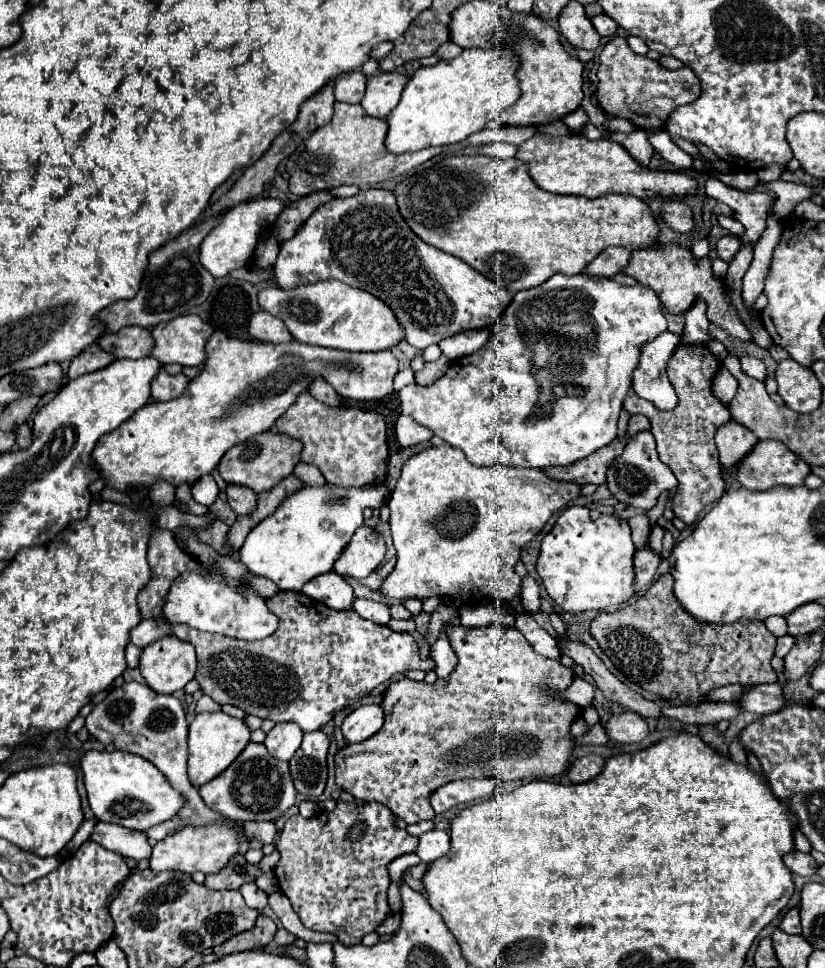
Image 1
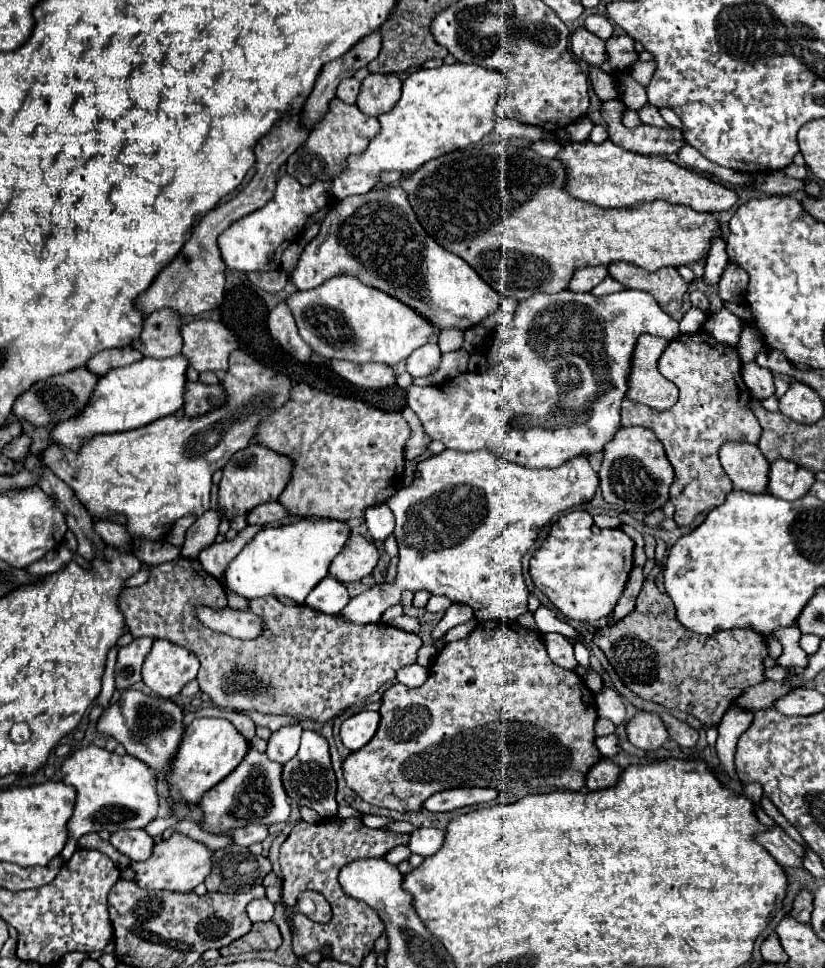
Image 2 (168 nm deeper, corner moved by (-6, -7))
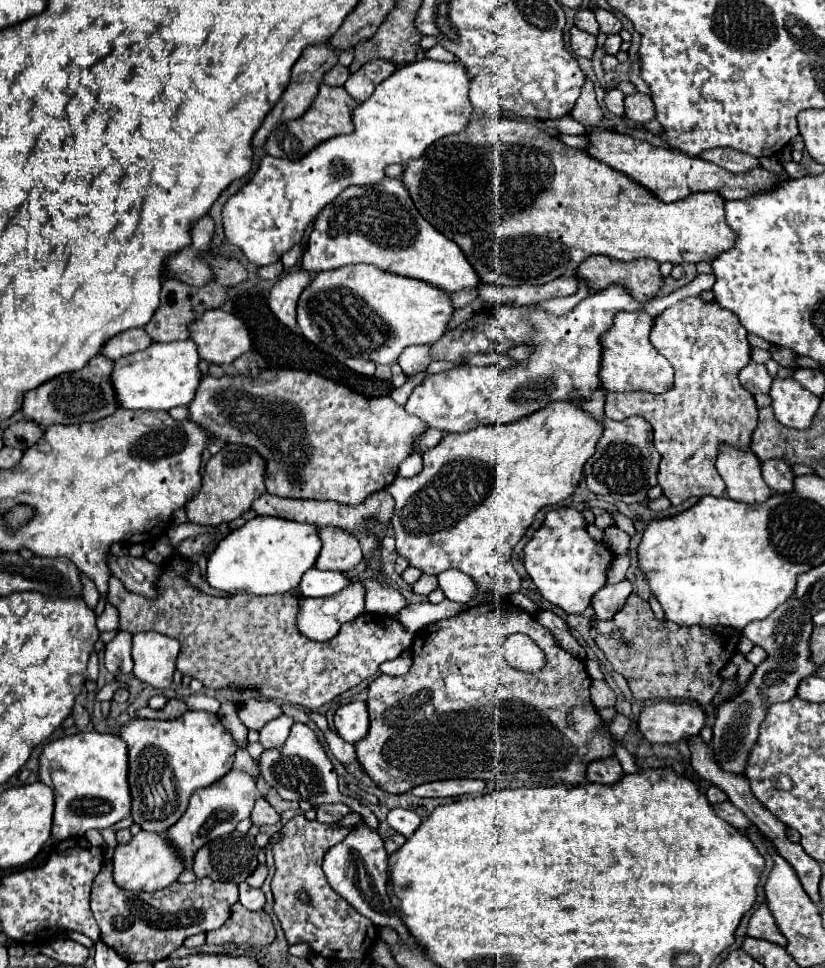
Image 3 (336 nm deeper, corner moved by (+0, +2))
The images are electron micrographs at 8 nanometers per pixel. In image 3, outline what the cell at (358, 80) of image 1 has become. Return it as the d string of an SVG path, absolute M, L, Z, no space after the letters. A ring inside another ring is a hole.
M334 65L334 67L324 75L324 83L336 87L336 85L342 85L348 77L350 77L348 67L344 67L344 65Z

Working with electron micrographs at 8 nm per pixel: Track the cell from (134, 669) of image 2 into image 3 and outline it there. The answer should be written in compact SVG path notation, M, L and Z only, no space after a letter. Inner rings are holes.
M120 631L108 645L106 645L106 669L112 675L128 675L132 673L132 635L126 631Z

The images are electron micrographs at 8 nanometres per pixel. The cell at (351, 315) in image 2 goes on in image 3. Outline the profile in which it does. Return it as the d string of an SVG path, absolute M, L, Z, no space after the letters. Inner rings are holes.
M368 263L316 273L298 301L298 327L308 341L326 353L336 355L338 359L358 357L374 361L376 365L394 363L398 355L410 345L434 345L446 333L452 315L454 305L450 293L420 279L408 279L404 275L378 271L378 267Z

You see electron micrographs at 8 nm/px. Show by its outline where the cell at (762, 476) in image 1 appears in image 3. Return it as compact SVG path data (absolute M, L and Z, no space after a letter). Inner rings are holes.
M782 459L762 463L762 477L774 493L788 493L794 489L794 473Z

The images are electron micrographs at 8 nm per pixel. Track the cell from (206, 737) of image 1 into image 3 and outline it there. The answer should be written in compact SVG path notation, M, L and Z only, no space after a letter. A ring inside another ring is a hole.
M186 711L178 719L158 721L158 719L142 719L132 717L120 727L118 733L128 743L128 785L132 795L132 819L148 833L164 833L168 831L186 811L190 795L200 789L220 781L234 763L236 743L228 729L220 723L218 715L206 711Z

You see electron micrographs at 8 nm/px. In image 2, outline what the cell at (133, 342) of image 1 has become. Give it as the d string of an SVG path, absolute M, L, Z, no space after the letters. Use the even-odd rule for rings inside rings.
M160 310L146 316L142 334L130 344L130 348L142 352L144 358L170 358L180 354L180 316L170 310Z

